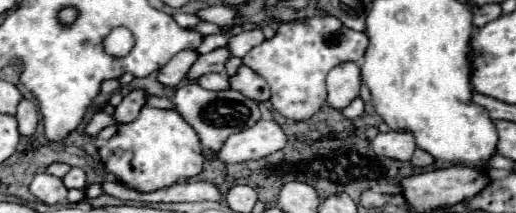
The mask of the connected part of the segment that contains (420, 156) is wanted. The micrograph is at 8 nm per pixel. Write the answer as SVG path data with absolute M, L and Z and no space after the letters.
M415 149L411 163L413 163L413 165L417 165L417 167L427 167L427 165L433 165L433 163L435 163L435 159L433 159L429 153L425 153L423 149Z

